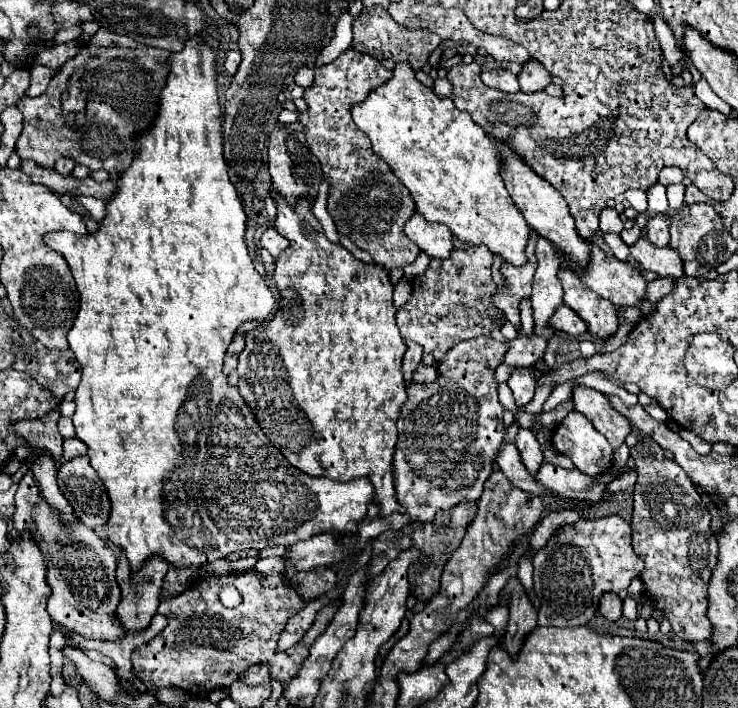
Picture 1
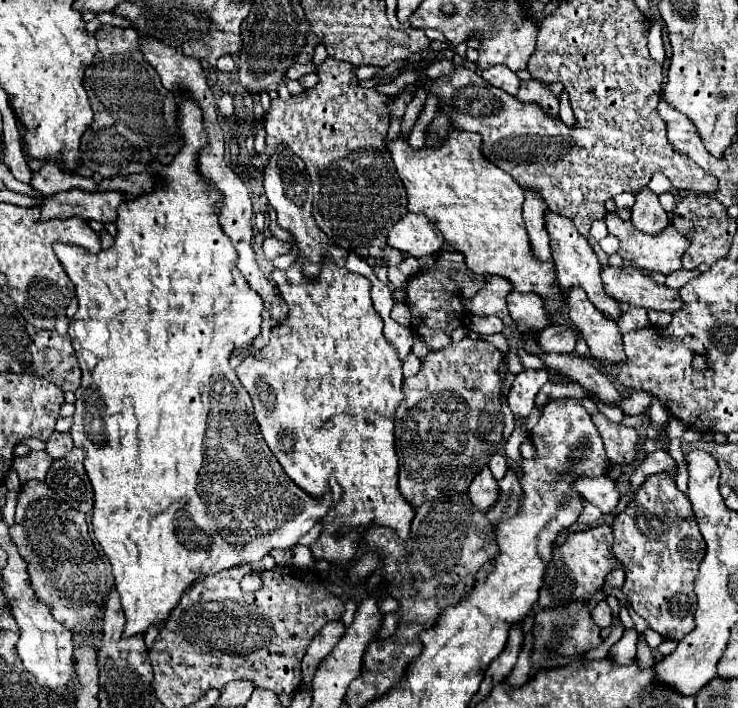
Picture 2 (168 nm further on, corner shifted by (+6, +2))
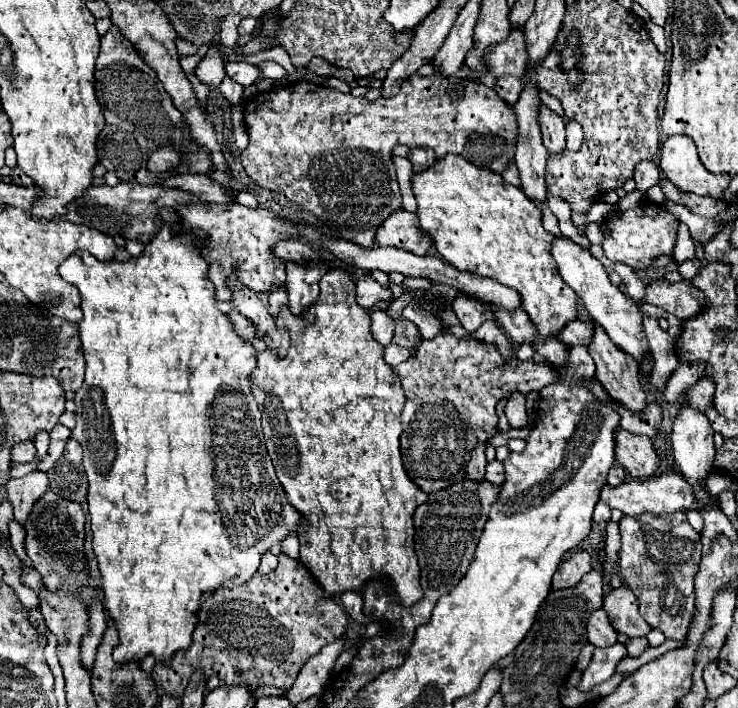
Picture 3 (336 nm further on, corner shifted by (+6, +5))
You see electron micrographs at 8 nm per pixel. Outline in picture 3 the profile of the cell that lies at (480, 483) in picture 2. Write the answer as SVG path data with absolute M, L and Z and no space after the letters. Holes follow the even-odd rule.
M477 447L477 451L473 451L471 461L467 465L467 477L473 481L479 481L479 483L485 481L485 465L487 465L485 447Z

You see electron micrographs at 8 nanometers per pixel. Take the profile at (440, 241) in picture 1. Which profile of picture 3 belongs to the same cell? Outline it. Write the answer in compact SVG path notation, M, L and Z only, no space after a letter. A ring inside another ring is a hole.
M399 209L377 229L377 245L389 245L415 255L425 255L431 249L433 239L419 227L415 213Z

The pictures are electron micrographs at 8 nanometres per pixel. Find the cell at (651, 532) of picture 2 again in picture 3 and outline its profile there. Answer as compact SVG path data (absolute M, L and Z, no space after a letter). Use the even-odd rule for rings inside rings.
M683 511L667 513L665 517L649 513L623 515L619 531L619 573L639 601L639 613L653 629L665 633L667 639L683 641L695 611L693 577L701 561L701 535L689 525Z

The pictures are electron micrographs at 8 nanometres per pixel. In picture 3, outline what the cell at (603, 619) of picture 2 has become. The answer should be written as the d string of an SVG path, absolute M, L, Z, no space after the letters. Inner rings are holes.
M597 609L587 621L587 639L595 647L609 647L617 641L617 631L611 627L607 611Z

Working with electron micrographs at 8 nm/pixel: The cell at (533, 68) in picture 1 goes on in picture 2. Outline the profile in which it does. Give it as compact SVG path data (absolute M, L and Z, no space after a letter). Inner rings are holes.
M529 80L529 82L521 82L517 100L521 100L523 104L537 104L541 108L545 108L545 112L551 118L559 116L559 100L545 88L543 82L539 80Z

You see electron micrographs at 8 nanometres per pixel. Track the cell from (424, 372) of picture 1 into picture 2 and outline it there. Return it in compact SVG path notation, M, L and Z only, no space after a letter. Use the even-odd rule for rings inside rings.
M409 352L409 354L405 356L405 360L403 360L403 376L405 376L405 378L407 378L407 376L413 376L413 374L419 372L419 368L421 368L419 358L417 358L413 352Z

